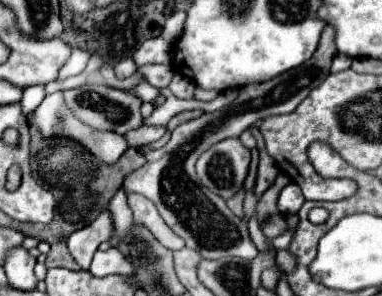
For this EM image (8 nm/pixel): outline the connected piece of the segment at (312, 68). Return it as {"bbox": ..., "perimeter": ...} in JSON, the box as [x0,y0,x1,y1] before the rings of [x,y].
{"bbox":[121,26,337,260],"perimeter":[[[325,26],[315,54],[305,64],[297,66],[295,70],[283,72],[281,76],[275,76],[263,84],[247,84],[239,88],[237,100],[227,108],[213,114],[203,114],[201,118],[177,126],[171,134],[171,140],[163,148],[147,154],[147,164],[141,170],[125,176],[121,188],[125,190],[125,194],[141,194],[149,198],[157,206],[165,224],[185,240],[187,248],[195,250],[199,256],[209,260],[225,256],[239,256],[247,260],[255,258],[257,248],[249,236],[247,224],[227,208],[223,198],[217,198],[217,194],[205,190],[195,174],[195,162],[213,144],[225,138],[237,138],[257,120],[293,112],[301,104],[301,100],[309,96],[309,92],[317,88],[329,74],[329,66],[335,54],[337,48],[333,42],[333,28]]]}

